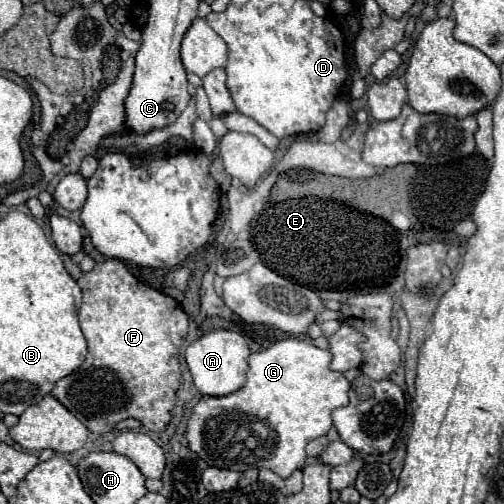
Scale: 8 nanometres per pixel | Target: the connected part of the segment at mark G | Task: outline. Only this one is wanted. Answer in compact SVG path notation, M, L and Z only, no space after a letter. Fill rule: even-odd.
M297 337L251 353L247 383L239 391L227 397L203 397L195 405L187 427L191 449L213 467L233 471L267 467L279 477L289 477L305 465L305 445L333 427L331 411L349 403L351 383L329 367L331 359L329 351Z

